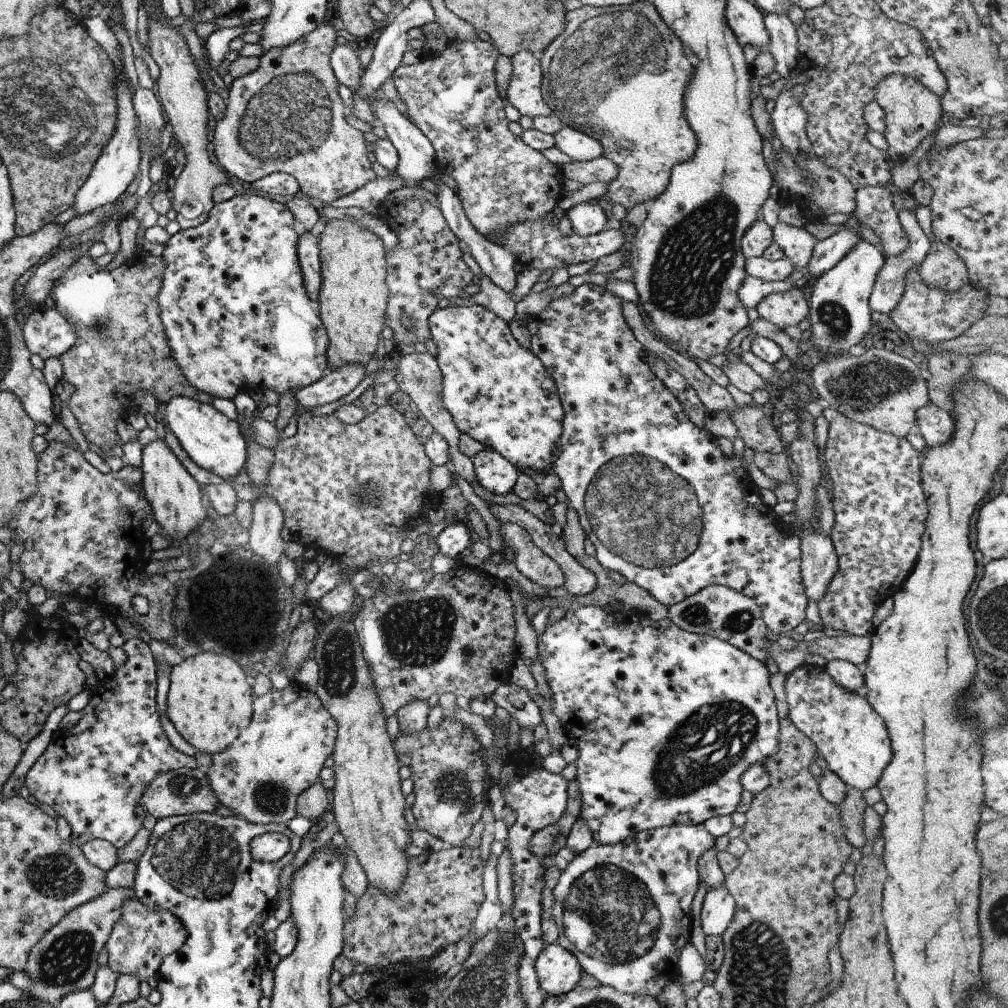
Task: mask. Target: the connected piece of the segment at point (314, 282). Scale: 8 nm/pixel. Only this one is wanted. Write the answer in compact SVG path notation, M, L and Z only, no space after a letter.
M299 231L298 260L306 294L313 301L319 300L319 290L322 284L318 245L316 231L310 233Z

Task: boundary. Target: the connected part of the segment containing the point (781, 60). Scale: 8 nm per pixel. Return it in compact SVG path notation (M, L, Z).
M765 13L764 22L770 37L768 49L773 54L775 70L789 79L798 74L795 70L798 42L795 26L784 13Z

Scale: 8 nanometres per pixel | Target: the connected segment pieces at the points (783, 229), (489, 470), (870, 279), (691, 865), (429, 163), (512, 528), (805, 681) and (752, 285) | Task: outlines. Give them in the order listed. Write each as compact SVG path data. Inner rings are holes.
M779 222L773 228L773 242L778 243L797 270L807 272L817 239L805 227Z
M484 451L473 456L473 467L477 482L498 496L513 492L516 479L521 473L501 454Z
M862 239L851 246L848 254L836 266L817 278L811 294L807 296L811 322L808 335L814 337L815 345L822 352L831 353L826 357L848 354L850 346L858 344L870 330L873 312L869 305L869 296L885 259L878 246Z
M677 824L657 829L646 829L638 834L625 838L615 845L603 845L600 843L590 845L585 851L578 853L575 858L563 870L558 884L553 888L555 906L553 916L559 928L557 943L576 955L584 972L594 976L601 985L608 985L621 993L632 995L650 995L655 999L662 992L662 989L670 982L679 979L678 957L682 948L690 942L692 932L692 900L698 890L701 876L699 875L699 858L709 848L715 847L715 838L707 831L701 830L698 825Z
M376 96L375 100L375 118L376 123L383 125L386 134L388 135L389 141L396 148L397 153L399 154L399 161L397 164L397 169L395 172L400 178L402 178L402 182L404 182L404 187L416 187L422 180L431 179L435 176L436 172L439 172L437 162L435 161L435 150L433 144L426 138L426 135L410 120L406 117L402 116L402 114L398 111L396 106L389 101L385 96Z
M501 523L506 530L504 540L514 550L516 568L528 580L544 588L558 588L565 583L562 569L555 560L546 556L533 541L528 531L516 523Z
M804 664L796 667L796 670L786 678L788 718L816 745L818 753L828 763L829 770L841 778L848 788L857 788L860 792L876 785L893 757L893 750L884 719L870 706L866 697L837 685L837 682L827 673L827 669L817 665Z
M748 275L737 290L738 298L747 310L750 310L750 308L756 308L757 304L769 294L784 292L798 285L801 287L800 283L794 284L788 279L785 281L767 281Z

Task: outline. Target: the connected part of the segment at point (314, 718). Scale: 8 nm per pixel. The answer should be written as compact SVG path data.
M296 680L290 681L288 686L285 688L271 689L262 696L254 696L253 699L253 713L248 728L246 730L242 730L242 732L240 732L240 736L238 736L238 738L236 738L236 740L226 750L224 750L224 752L212 755L213 763L210 768L206 769L206 774L217 800L220 801L222 805L234 810L237 816L244 817L251 823L288 823L289 820L292 820L292 818L297 816L297 798L308 787L311 787L314 783L318 782L319 774L324 768L324 762L326 762L328 757L333 753L335 738L337 735L337 722L328 710L324 708L318 695L311 689L308 689L304 683L300 683Z

